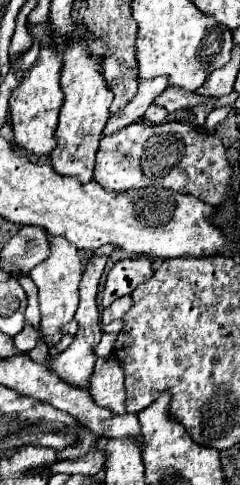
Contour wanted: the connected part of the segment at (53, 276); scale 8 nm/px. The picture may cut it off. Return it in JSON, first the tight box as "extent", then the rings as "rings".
{"extent":[28,235,82,347],"rings":[[[50,235],[50,237],[52,237],[50,239],[50,243],[52,243],[50,257],[44,259],[40,265],[36,265],[28,275],[36,283],[38,295],[40,295],[40,315],[42,315],[40,329],[44,333],[44,341],[48,347],[54,347],[64,337],[62,327],[66,323],[70,323],[76,313],[78,283],[82,277],[82,259],[78,255],[78,249],[74,245],[70,245],[64,237],[54,237],[54,235]]]}

